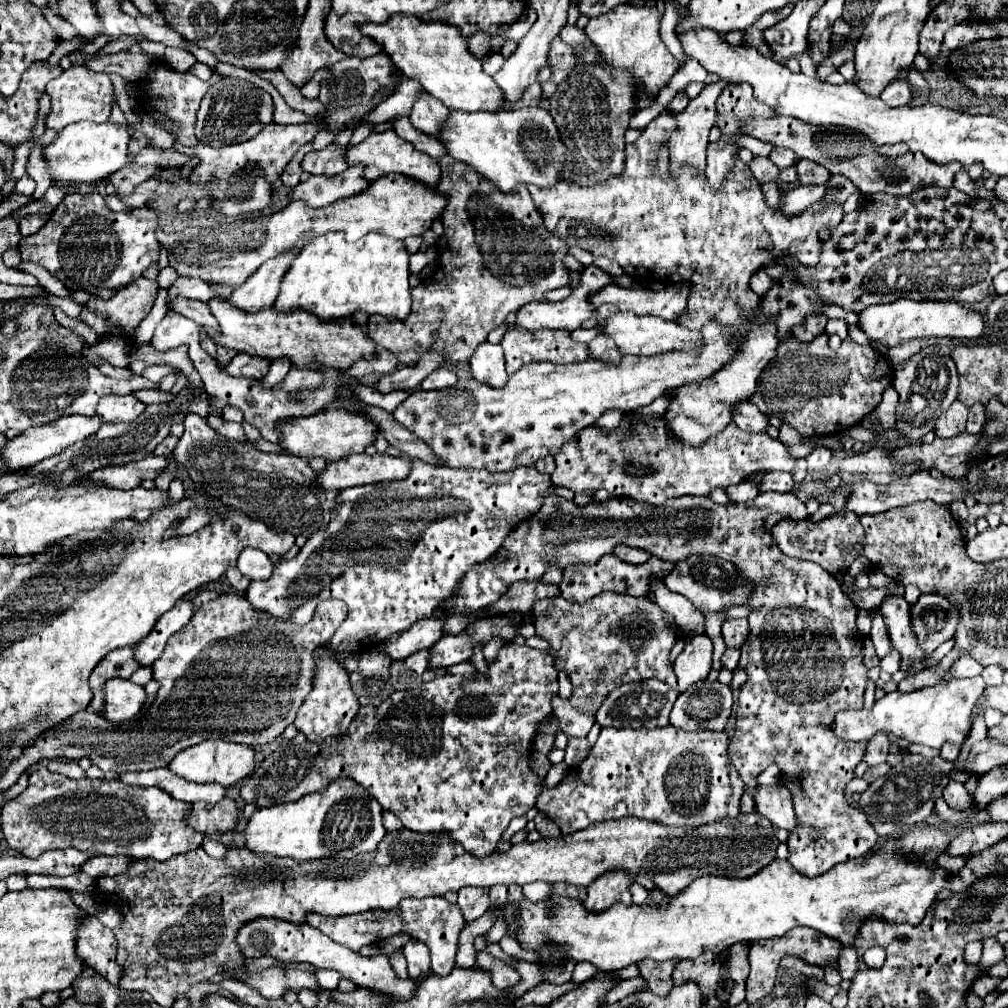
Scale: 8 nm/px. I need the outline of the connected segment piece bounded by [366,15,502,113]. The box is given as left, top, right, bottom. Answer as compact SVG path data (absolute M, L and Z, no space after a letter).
M396 15L376 25L368 23L368 35L382 45L384 53L402 71L404 77L416 79L430 95L440 99L448 109L462 111L498 111L502 103L502 91L490 75L484 73L482 63L468 51L466 37L448 23L422 21L420 17Z

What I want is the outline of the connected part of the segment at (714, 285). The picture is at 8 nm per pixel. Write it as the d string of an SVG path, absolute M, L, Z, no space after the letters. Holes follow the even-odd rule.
M670 113L658 115L638 137L638 141L626 145L626 161L624 161L624 173L620 177L608 177L608 181L594 185L594 187L580 187L572 181L560 181L560 185L538 189L534 185L528 185L528 191L532 195L532 201L536 203L540 215L544 217L544 225L548 231L552 231L556 237L566 241L568 245L578 245L592 255L604 255L610 259L616 259L618 265L624 269L624 273L632 277L640 277L646 281L688 281L692 285L692 293L688 295L688 305L684 309L684 317L676 321L678 325L684 325L686 329L700 329L706 321L718 319L722 325L730 321L730 325L742 321L750 309L758 305L758 295L752 293L749 281L756 269L764 267L768 261L778 261L780 257L796 257L802 265L816 265L820 255L820 243L818 243L818 231L806 231L806 223L814 227L836 227L842 217L842 203L828 201L824 207L810 207L808 215L806 211L796 217L784 215L780 209L772 209L766 205L764 195L760 191L760 183L752 175L746 163L736 157L734 167L730 169L728 177L722 181L718 189L712 189L708 185L706 175L696 173L688 163L682 165L678 175L668 175L668 179L662 179L658 173L658 157L660 147L668 147L670 135L676 131L676 117ZM742 253L758 253L764 261L762 265L742 265Z

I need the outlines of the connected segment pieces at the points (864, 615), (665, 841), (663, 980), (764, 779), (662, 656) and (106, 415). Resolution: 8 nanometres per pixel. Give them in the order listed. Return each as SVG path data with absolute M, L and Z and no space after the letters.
M857 608L856 625L861 635L867 636L871 630L871 613L864 609Z
M740 813L736 819L718 821L712 825L702 825L698 829L686 827L668 827L654 821L642 821L636 817L616 819L594 823L588 829L582 829L572 835L562 835L558 839L540 839L540 841L520 841L512 845L506 853L492 853L488 857L476 859L452 837L432 837L428 833L412 833L410 829L388 831L384 841L372 853L360 857L338 861L338 859L316 859L296 863L288 857L256 857L246 847L228 847L224 859L212 859L204 849L194 849L192 853L170 857L168 861L134 861L126 873L116 877L96 879L98 889L120 889L120 897L108 895L110 901L118 903L118 911L124 915L122 923L114 929L118 941L116 963L124 969L120 987L126 991L146 991L162 1007L170 1007L180 995L188 991L190 985L198 981L212 979L220 973L220 965L228 961L246 963L246 957L236 941L238 931L254 919L272 917L292 921L294 925L304 925L310 913L318 915L352 915L368 909L394 909L400 899L414 897L424 899L430 895L444 895L446 891L458 891L466 885L490 889L496 883L502 885L526 885L534 881L546 883L570 883L588 887L598 875L610 869L628 869L632 875L646 875L662 889L668 897L682 891L692 879L702 875L718 877L750 877L758 869L766 867L776 857L776 827L764 819L760 813Z
M640 961L640 975L648 981L648 991L658 993L658 995L666 995L672 989L672 969L676 965L676 961Z
M770 765L766 771L762 771L758 777L756 777L758 785L776 785L780 781L780 769L776 765Z
M608 591L608 593L598 593L596 597L588 599L584 605L568 603L564 599L536 601L532 611L534 611L536 635L548 641L550 647L556 651L556 659L554 659L556 671L566 673L572 681L572 697L562 699L558 695L556 699L552 699L554 715L560 719L560 729L568 737L586 737L594 725L594 713L598 711L600 703L610 691L614 691L622 683L656 677L672 687L676 685L676 675L670 665L670 649L678 637L664 621L662 609L650 597L628 597L624 593Z
M106 395L98 403L98 417L102 423L110 421L134 421L146 409L134 395Z

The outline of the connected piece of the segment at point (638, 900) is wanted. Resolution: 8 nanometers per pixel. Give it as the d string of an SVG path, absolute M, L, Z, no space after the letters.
M632 883L630 893L632 893L632 899L634 899L634 903L636 903L636 905L644 905L644 903L648 901L648 897L650 897L650 891L648 891L646 887L638 885L638 883Z

